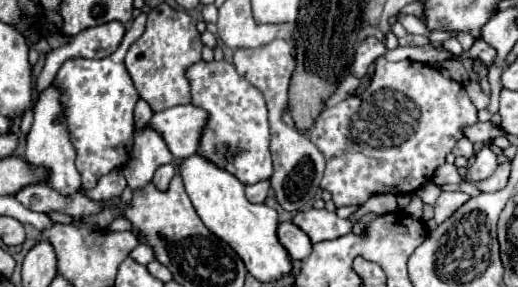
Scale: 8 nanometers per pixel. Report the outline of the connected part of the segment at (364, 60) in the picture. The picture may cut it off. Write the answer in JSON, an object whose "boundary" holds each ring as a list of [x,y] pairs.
{"boundary":[[[365,37],[359,45],[357,45],[357,53],[355,53],[355,63],[353,63],[353,73],[357,77],[367,73],[367,67],[379,57],[385,55],[387,47],[383,45],[381,39],[377,37]]]}

